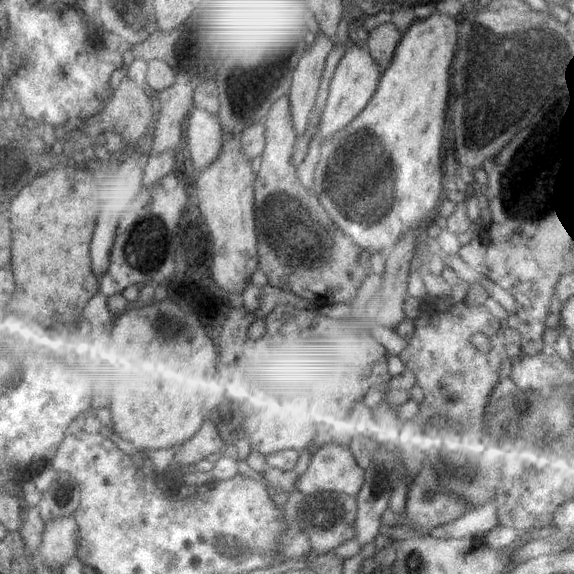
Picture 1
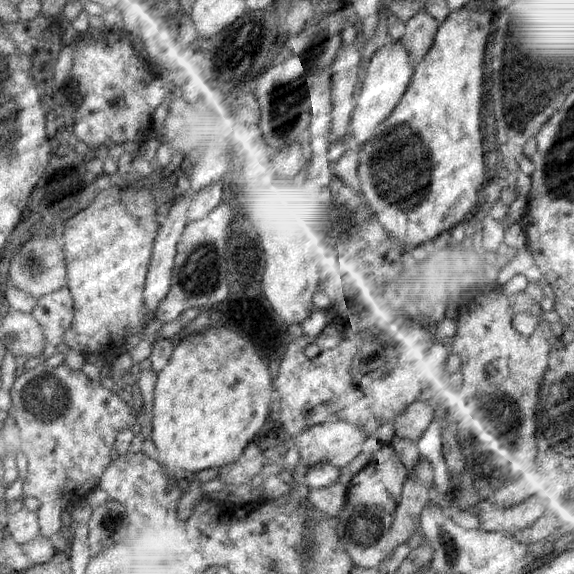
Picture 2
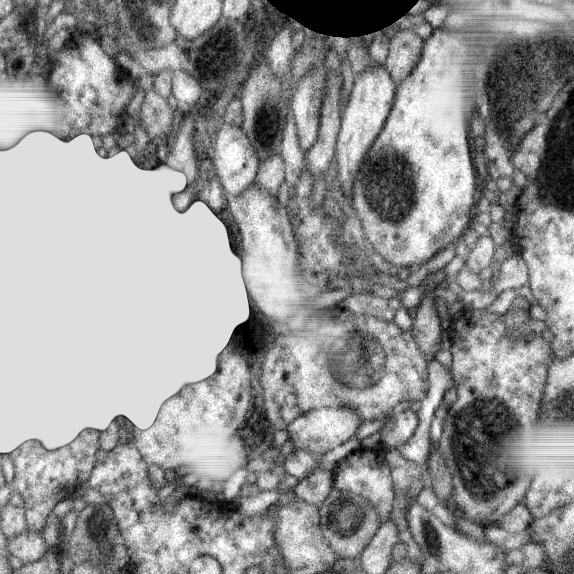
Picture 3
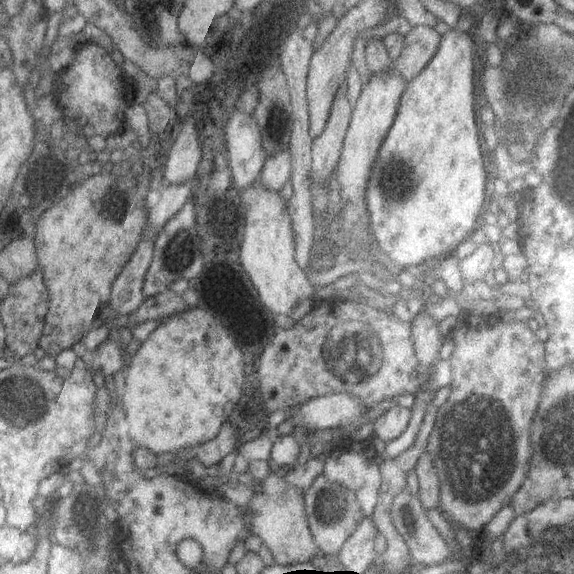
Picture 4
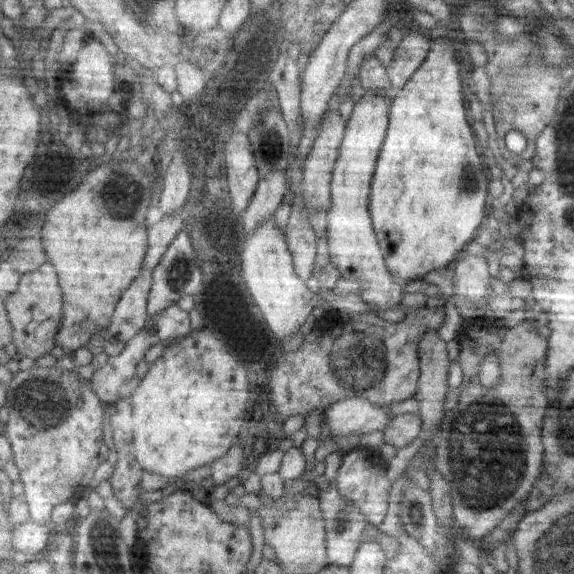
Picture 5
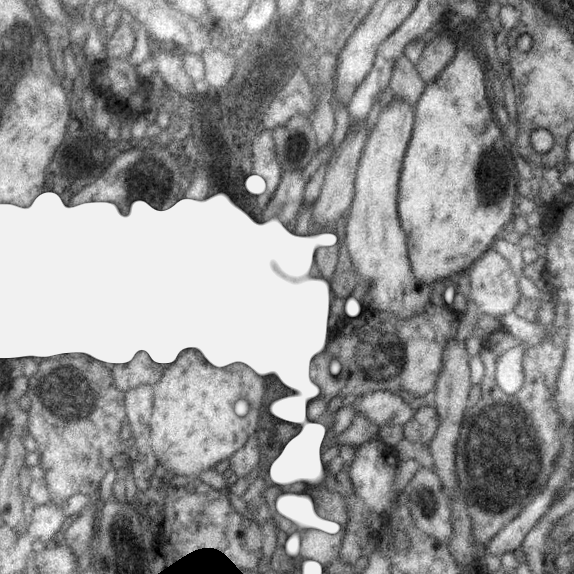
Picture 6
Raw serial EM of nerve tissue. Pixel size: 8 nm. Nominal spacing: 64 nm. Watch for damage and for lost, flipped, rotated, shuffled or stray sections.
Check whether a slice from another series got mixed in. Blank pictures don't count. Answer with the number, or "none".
none

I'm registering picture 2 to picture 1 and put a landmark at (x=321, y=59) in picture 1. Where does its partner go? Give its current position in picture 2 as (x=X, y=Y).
(x=357, y=47)

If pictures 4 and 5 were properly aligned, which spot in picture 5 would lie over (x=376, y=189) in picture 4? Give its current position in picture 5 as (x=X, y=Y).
(x=371, y=197)

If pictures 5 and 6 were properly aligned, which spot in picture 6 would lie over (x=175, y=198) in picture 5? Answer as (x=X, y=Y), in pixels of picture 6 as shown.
(x=198, y=190)

